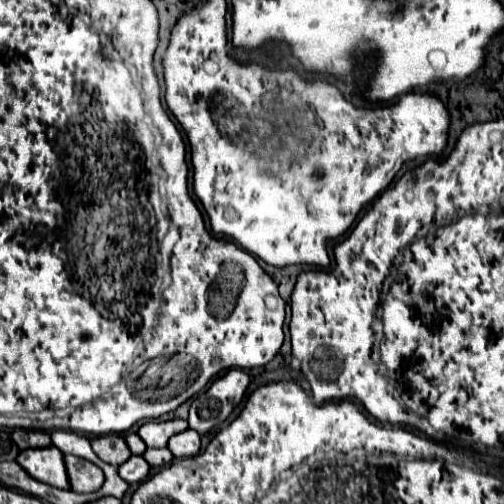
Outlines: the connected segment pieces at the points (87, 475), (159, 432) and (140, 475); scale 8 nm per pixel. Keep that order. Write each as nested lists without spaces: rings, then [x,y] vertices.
[[[64,456],[64,460],[74,492],[94,492],[104,484],[104,472],[96,464],[78,456]]]
[[[182,418],[150,420],[138,428],[138,434],[148,448],[166,448],[168,440],[186,428],[188,428],[188,422]]]
[[[130,456],[124,464],[118,466],[118,472],[130,484],[132,482],[142,482],[150,472],[150,464],[144,460],[144,456]]]

